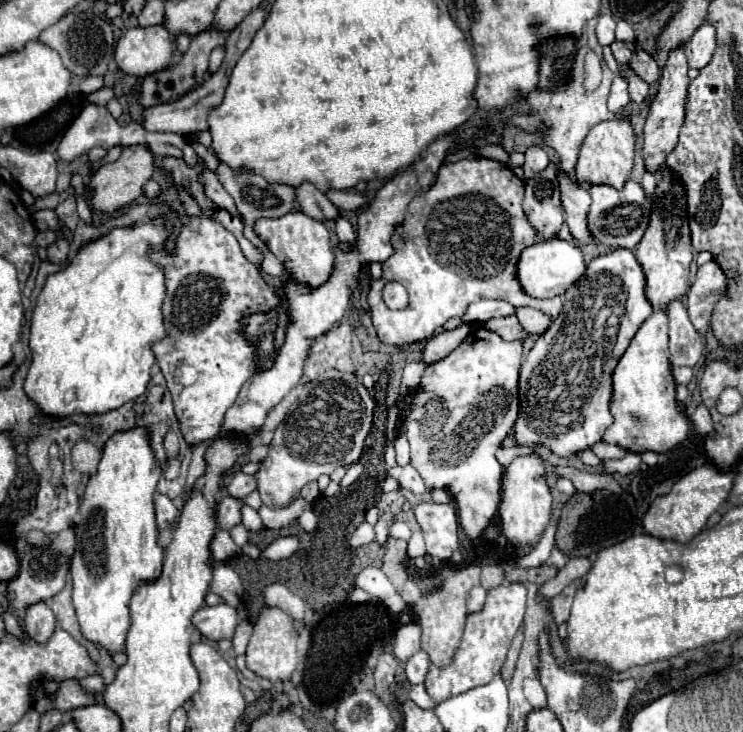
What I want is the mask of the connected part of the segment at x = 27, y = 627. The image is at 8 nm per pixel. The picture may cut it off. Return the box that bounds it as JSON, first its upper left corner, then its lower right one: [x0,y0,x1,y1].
[24,602,56,644]

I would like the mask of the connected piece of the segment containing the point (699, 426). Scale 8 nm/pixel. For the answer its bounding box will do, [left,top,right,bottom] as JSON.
[692,406,716,438]

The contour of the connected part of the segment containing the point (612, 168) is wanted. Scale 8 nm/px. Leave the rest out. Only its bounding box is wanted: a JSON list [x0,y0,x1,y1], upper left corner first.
[576,118,636,190]

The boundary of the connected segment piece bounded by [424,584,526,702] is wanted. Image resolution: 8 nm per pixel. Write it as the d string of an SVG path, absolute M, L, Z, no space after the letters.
M508 584L508 586L498 586L498 588L488 590L488 598L486 598L484 608L480 612L468 614L464 638L462 638L462 644L460 644L456 656L454 656L454 662L444 670L436 668L436 666L430 668L430 676L426 678L424 686L426 686L428 694L432 696L432 700L444 702L444 700L458 696L462 692L468 692L476 686L488 684L500 672L500 668L506 660L506 652L510 648L510 642L516 636L518 628L522 626L524 610L526 610L524 584Z

